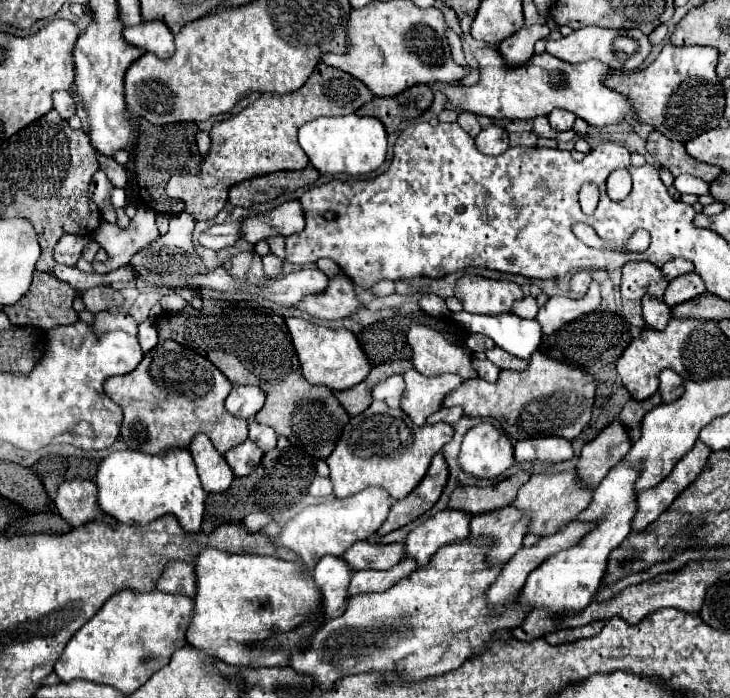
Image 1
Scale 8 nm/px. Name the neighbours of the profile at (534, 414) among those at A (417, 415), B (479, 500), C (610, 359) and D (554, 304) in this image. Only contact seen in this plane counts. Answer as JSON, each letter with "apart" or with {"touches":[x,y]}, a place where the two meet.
{"A":{"touches":[452,391]},"B":"apart","C":{"touches":[576,368]},"D":"apart"}

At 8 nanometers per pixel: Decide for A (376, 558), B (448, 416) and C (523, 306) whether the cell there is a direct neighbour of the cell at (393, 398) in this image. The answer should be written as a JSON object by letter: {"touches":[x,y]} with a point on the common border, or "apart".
{"A":"apart","B":"apart","C":"apart"}

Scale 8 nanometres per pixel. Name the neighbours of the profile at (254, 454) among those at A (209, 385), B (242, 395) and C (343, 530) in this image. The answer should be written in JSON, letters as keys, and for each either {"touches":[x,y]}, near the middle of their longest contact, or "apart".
{"A":{"touches":[235,444]},"B":"apart","C":"apart"}

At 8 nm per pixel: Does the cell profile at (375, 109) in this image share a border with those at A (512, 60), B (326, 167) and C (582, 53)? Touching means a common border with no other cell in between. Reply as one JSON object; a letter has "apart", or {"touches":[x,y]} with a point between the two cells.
{"A":"apart","B":{"touches":[376,118]},"C":"apart"}

